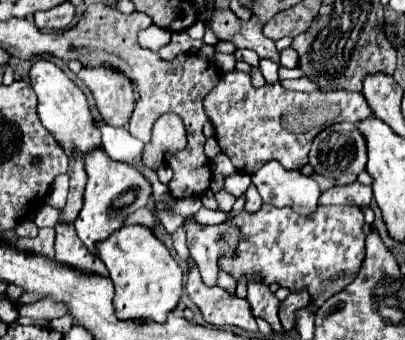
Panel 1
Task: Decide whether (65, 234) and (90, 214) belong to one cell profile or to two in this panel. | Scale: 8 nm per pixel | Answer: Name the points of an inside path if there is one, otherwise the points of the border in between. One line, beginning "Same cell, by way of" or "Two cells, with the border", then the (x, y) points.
Two cells, with the border (73, 223), (73, 227), (76, 229), (78, 238), (80, 238), (81, 243), (84, 243), (84, 246), (90, 251), (90, 254), (97, 255)

